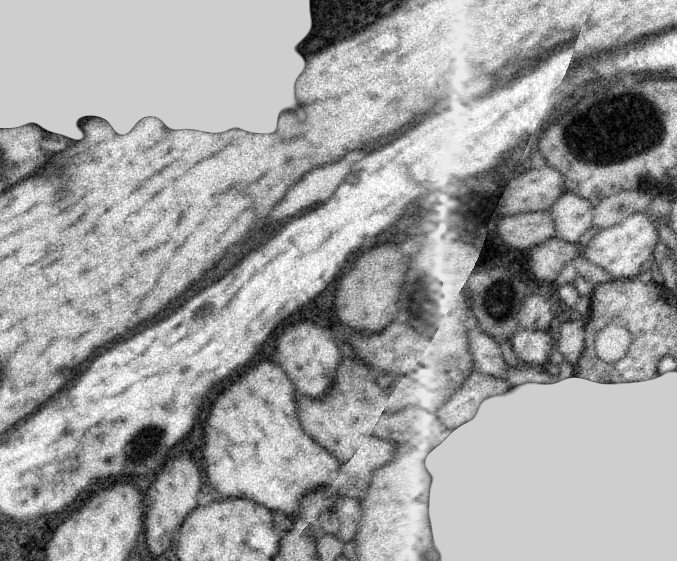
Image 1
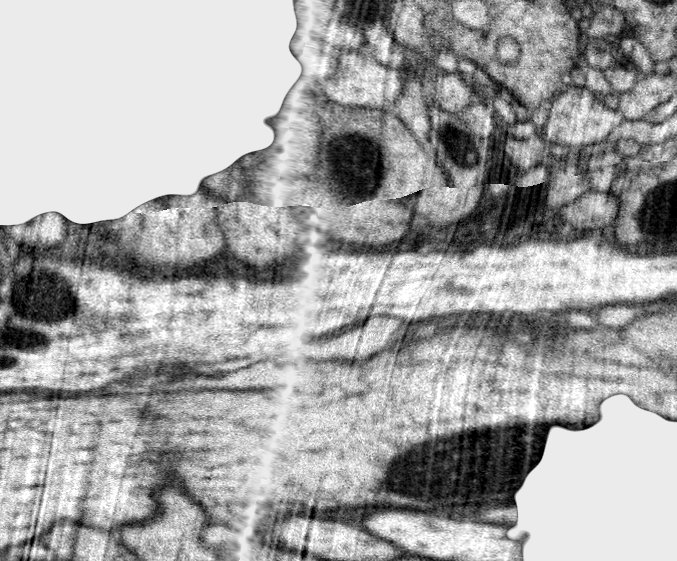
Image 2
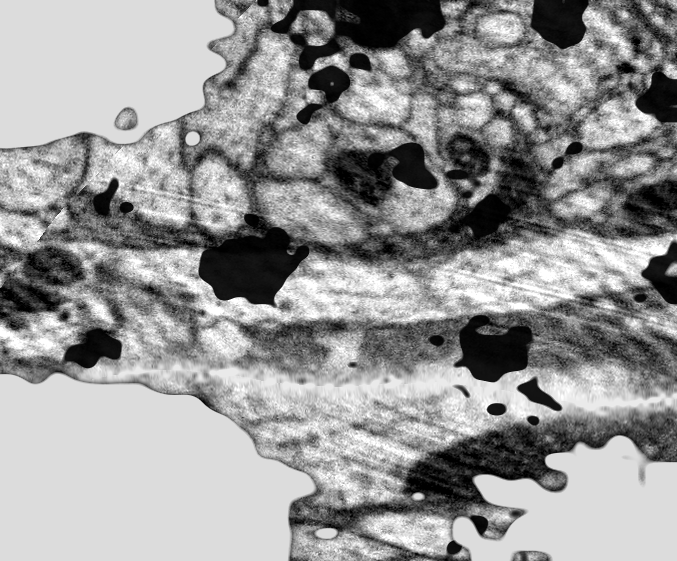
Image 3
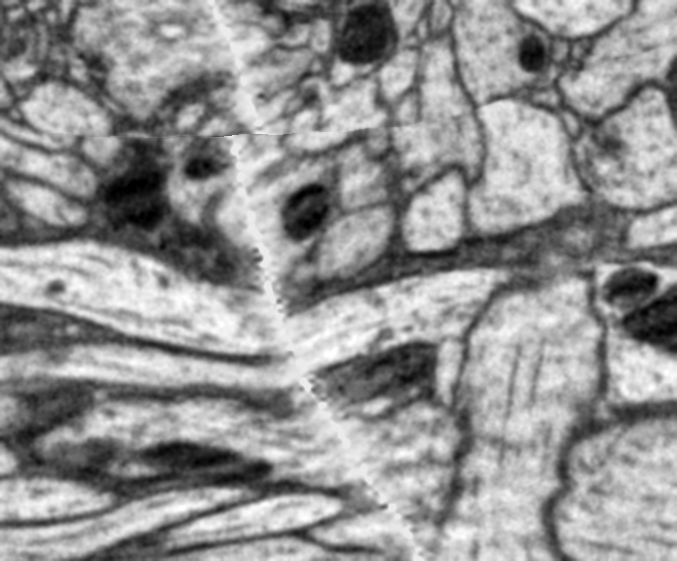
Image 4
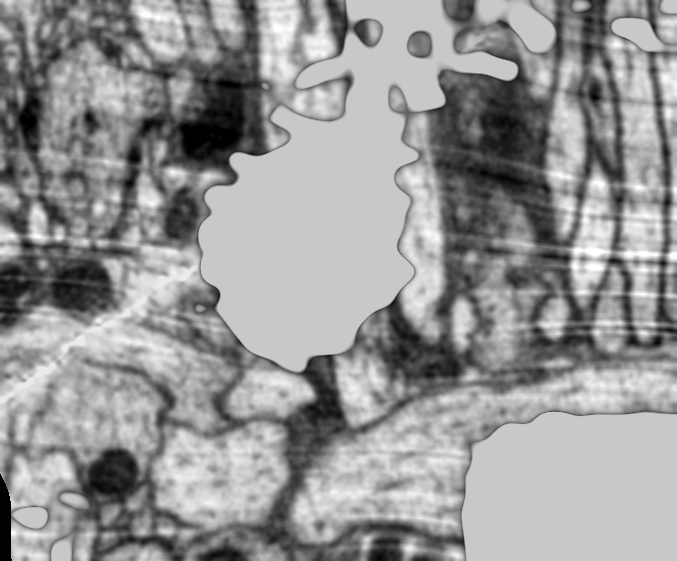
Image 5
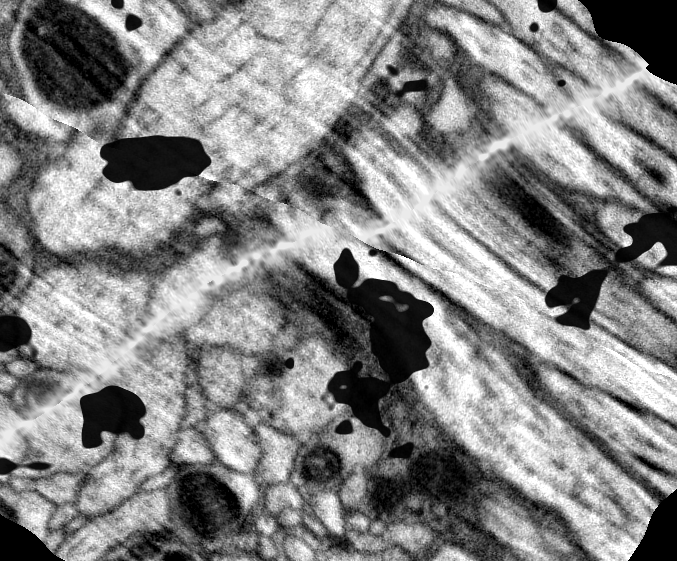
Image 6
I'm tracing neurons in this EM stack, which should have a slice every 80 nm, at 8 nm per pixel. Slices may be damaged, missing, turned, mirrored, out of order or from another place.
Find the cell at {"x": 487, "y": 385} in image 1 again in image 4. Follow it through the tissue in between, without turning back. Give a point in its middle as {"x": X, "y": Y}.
{"x": 351, "y": 112}

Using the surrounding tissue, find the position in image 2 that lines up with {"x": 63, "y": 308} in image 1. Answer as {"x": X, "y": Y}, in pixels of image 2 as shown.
{"x": 94, "y": 430}

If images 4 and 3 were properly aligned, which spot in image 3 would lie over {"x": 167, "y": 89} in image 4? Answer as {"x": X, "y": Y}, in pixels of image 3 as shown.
{"x": 544, "y": 96}

